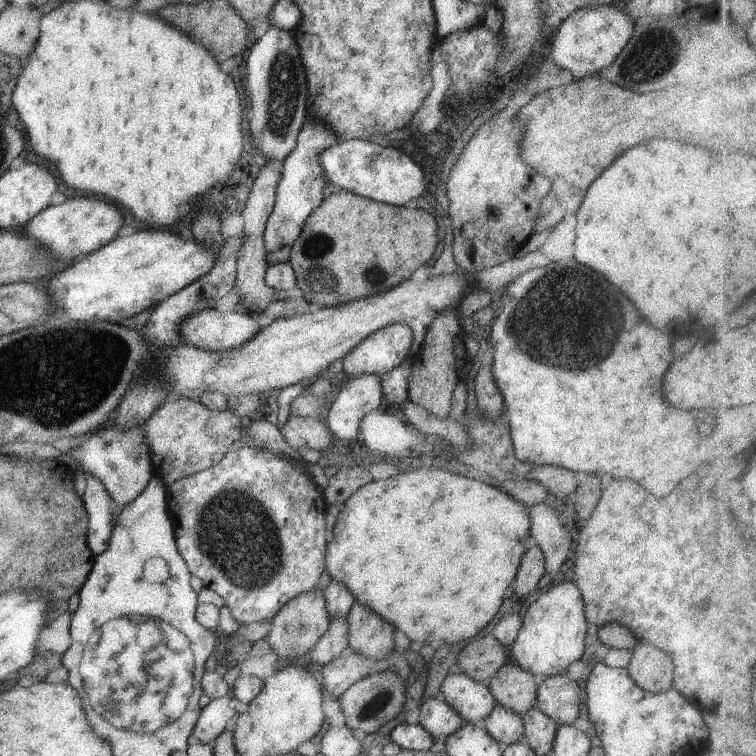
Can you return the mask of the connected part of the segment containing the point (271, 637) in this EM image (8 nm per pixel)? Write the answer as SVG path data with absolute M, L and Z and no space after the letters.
M311 588L309 592L301 592L295 598L291 598L273 616L271 628L266 636L267 644L272 653L287 661L299 659L300 656L309 652L319 641L321 634L327 630L329 614L325 609L324 595L321 590Z

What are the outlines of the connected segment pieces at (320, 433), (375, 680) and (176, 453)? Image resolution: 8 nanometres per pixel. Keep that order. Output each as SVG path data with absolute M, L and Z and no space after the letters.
M289 415L281 426L280 434L287 446L297 448L310 448L311 450L329 452L333 438L329 434L323 421L313 417L299 417Z
M393 670L389 672L377 672L363 676L361 680L348 686L339 698L341 712L345 716L345 728L349 730L361 730L365 735L377 731L385 722L396 718L405 702L403 674L397 674Z
M177 396L167 399L151 414L150 418L145 420L143 436L145 436L146 444L150 445L151 475L159 476L159 480L167 487L175 480L185 478L217 464L231 449L233 442L243 436L243 429L240 419L233 416L231 412L209 410L207 406L203 406L197 400L193 401Z

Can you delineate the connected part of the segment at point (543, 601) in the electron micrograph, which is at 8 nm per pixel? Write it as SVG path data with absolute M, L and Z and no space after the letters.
M573 582L551 586L527 608L515 640L508 648L510 660L520 669L550 677L565 671L574 660L579 660L585 650L586 620L578 588Z

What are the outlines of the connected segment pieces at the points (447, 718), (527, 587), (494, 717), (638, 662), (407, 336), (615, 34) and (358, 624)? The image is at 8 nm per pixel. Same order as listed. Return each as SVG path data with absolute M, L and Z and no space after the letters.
M437 698L421 701L417 710L419 726L425 728L425 731L433 737L440 734L447 737L457 728L461 728L463 723L461 716L458 716L449 704Z
M535 546L522 554L516 575L512 580L513 595L523 600L531 590L536 590L539 578L544 574L543 553Z
M494 703L491 712L484 718L484 723L484 729L497 742L510 745L523 739L522 720L519 720L513 711L506 709L499 703Z
M638 642L631 652L626 669L639 688L650 693L662 693L671 688L674 666L667 653L645 642Z
M389 324L361 340L343 356L342 377L383 375L412 352L412 331L405 324Z
M601 5L597 8L581 8L564 18L553 31L546 56L560 69L569 72L571 80L597 74L602 68L609 66L627 44L633 25L634 21L627 16L621 6L611 8L611 5Z
M353 602L346 617L348 650L381 660L394 650L393 624L381 619L371 608Z

